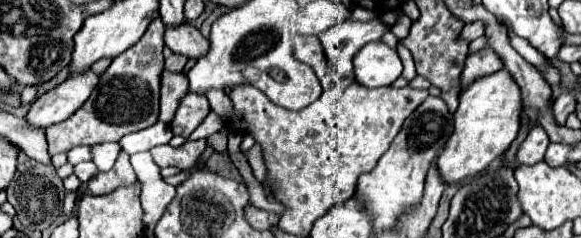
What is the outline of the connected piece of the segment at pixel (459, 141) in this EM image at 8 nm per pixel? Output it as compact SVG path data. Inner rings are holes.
M506 69L482 77L480 81L474 81L472 87L464 89L460 107L454 113L454 133L436 159L442 181L446 185L464 183L486 171L494 159L504 155L520 129L520 109L520 87Z

